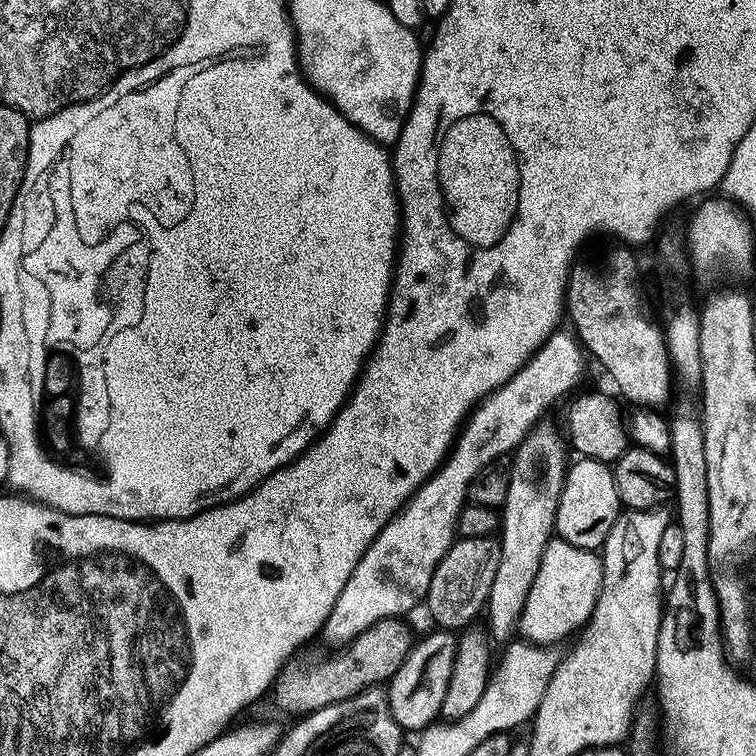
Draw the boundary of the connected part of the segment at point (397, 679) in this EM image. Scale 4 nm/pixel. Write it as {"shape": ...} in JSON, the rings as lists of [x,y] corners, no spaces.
{"shape":[[[432,630],[425,640],[420,639],[415,646],[408,651],[408,656],[402,662],[402,666],[396,671],[391,680],[386,684],[386,695],[388,698],[388,709],[394,718],[394,722],[402,730],[408,728],[413,734],[419,733],[428,727],[440,716],[442,698],[446,698],[446,686],[450,686],[450,670],[452,669],[452,659],[456,653],[457,637],[448,630]]]}

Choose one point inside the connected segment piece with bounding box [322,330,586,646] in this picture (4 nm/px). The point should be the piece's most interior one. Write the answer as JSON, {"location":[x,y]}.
{"location":[393,576]}

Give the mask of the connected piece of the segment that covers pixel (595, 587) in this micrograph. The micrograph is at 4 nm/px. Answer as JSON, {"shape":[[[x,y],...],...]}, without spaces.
{"shape":[[[559,538],[549,540],[534,586],[530,586],[530,594],[526,594],[526,606],[522,606],[519,635],[529,644],[556,646],[571,632],[579,633],[592,617],[603,573],[604,561],[595,551],[570,546],[570,542]]]}

